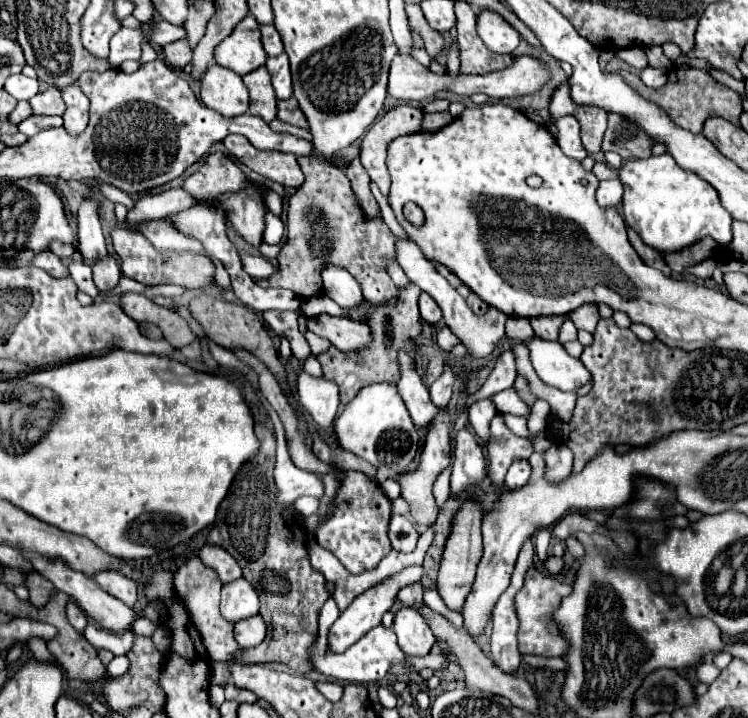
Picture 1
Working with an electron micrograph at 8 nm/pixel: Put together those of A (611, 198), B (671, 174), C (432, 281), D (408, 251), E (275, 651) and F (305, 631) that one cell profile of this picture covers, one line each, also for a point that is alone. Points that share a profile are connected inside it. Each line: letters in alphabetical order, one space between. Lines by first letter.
A
B
C D
E F

